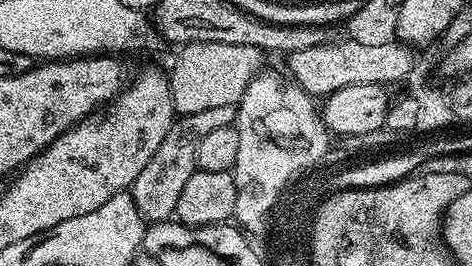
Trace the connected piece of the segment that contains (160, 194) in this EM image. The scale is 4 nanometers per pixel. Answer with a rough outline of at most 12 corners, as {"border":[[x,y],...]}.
{"border":[[221,105],[180,115],[129,194],[144,224],[172,218],[197,149],[236,122]]}

